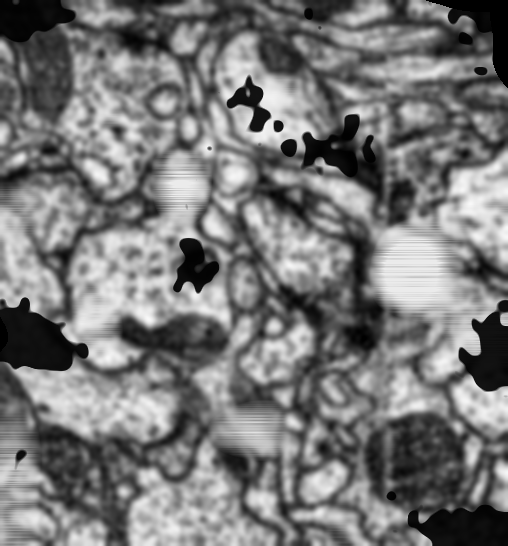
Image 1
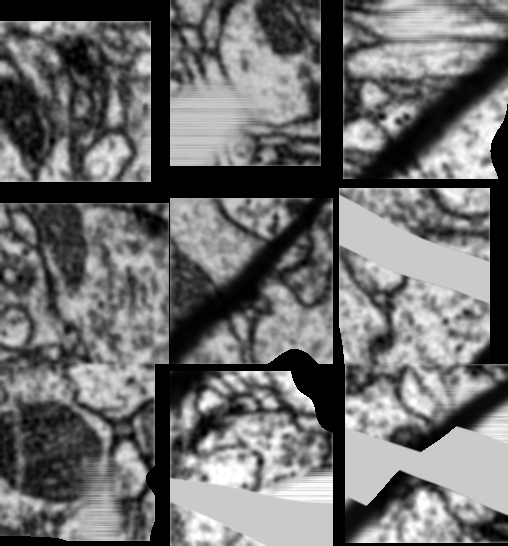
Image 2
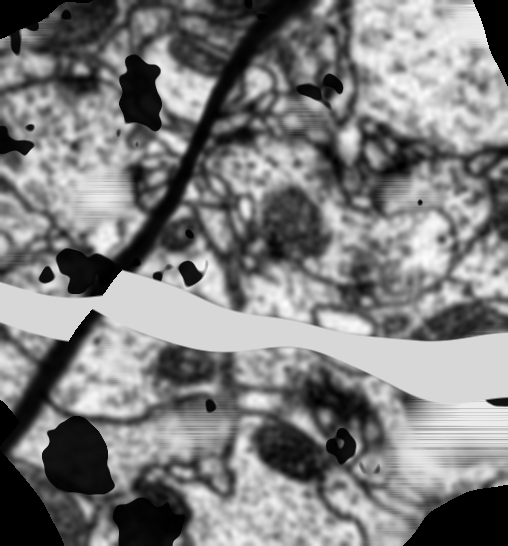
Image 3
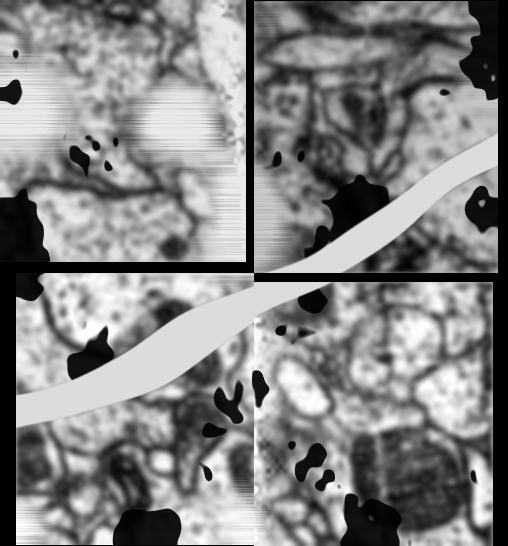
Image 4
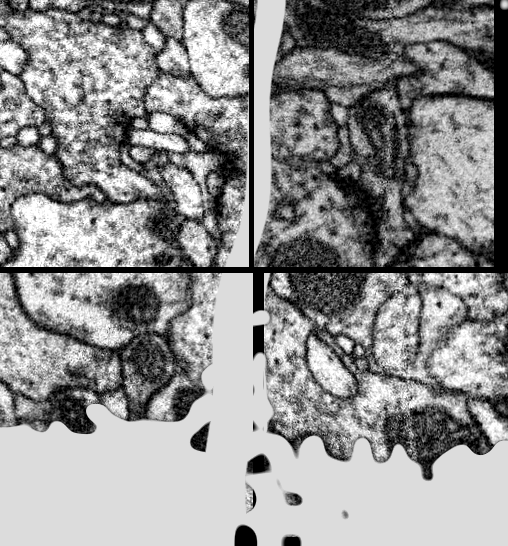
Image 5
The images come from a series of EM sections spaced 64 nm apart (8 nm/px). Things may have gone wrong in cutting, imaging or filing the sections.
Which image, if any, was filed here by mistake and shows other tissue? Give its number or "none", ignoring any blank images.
none

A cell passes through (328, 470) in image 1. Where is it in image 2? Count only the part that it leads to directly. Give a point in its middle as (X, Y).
(107, 161)

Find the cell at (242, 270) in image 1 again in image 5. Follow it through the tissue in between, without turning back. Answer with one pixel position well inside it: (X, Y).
(202, 250)

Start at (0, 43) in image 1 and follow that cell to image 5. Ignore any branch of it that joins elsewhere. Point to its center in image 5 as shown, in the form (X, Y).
(7, 55)

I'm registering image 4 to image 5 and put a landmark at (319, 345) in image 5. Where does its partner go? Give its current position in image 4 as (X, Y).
(291, 361)

